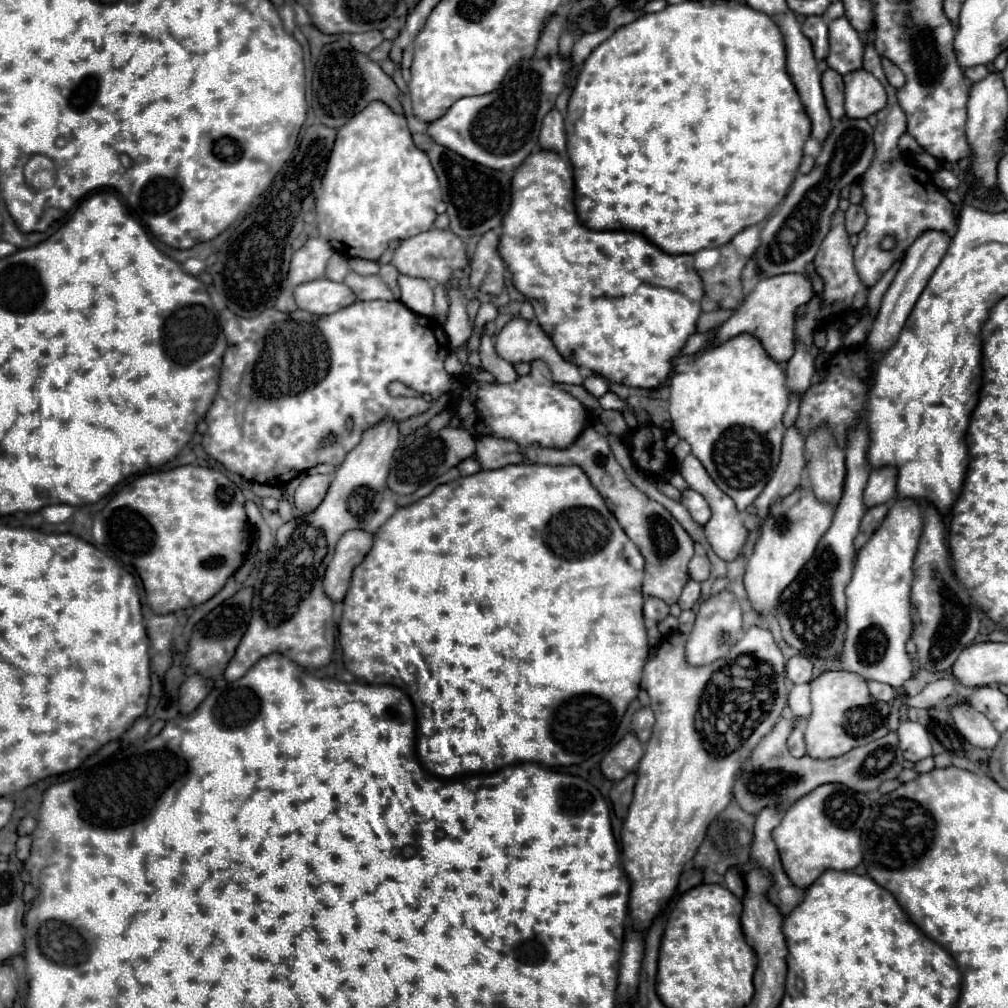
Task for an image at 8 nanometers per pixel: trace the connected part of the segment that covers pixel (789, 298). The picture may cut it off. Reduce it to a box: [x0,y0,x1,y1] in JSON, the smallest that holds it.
[713,273,811,361]

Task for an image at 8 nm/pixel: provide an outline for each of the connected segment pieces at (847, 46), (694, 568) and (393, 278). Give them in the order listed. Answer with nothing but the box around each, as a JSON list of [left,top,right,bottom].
[[827,17,863,75],[689,543,709,583],[379,263,399,293]]

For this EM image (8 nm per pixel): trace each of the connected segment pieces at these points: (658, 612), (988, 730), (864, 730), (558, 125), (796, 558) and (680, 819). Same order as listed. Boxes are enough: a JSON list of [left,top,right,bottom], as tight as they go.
[[643,597,669,623],[949,703,999,749],[805,671,891,759],[539,109,565,153],[745,487,835,613],[621,625,785,929]]

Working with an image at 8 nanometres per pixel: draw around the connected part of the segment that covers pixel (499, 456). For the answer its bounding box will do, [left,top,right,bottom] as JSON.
[475,437,523,469]

